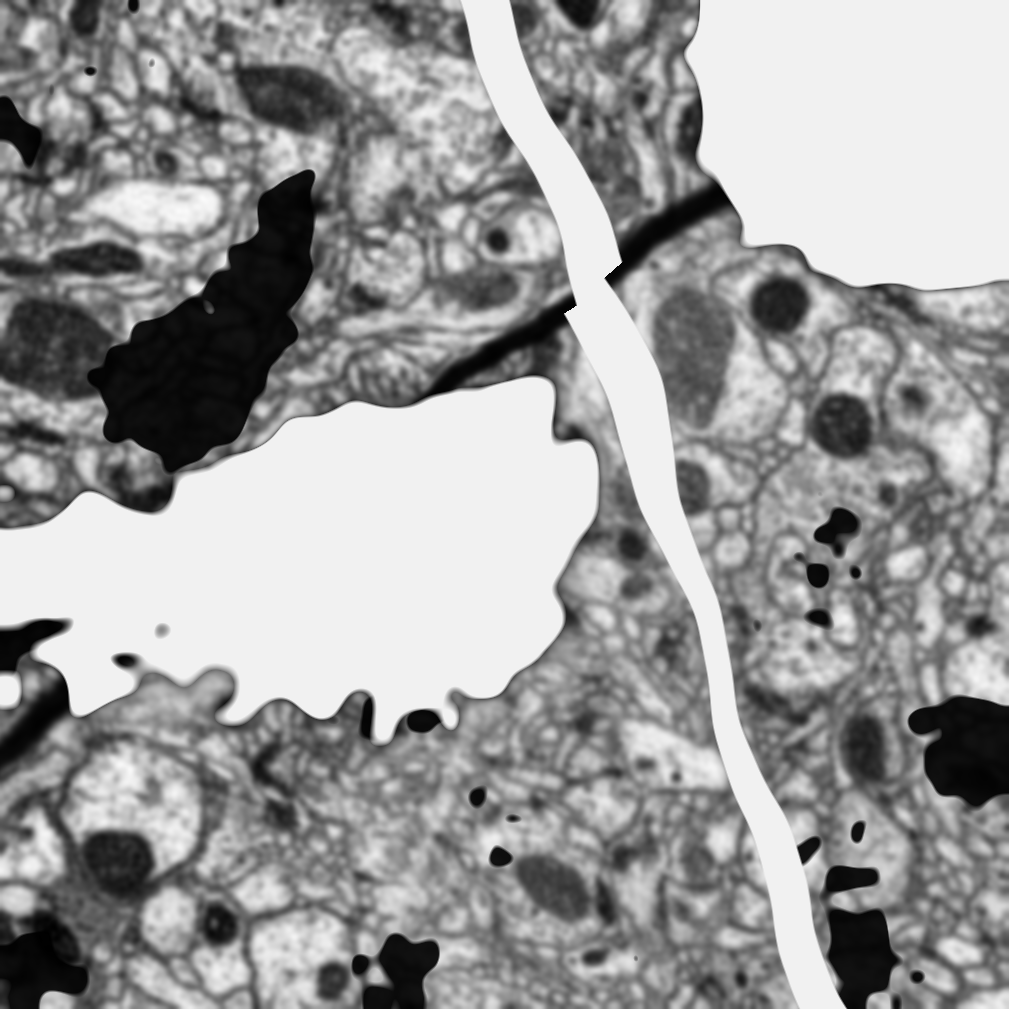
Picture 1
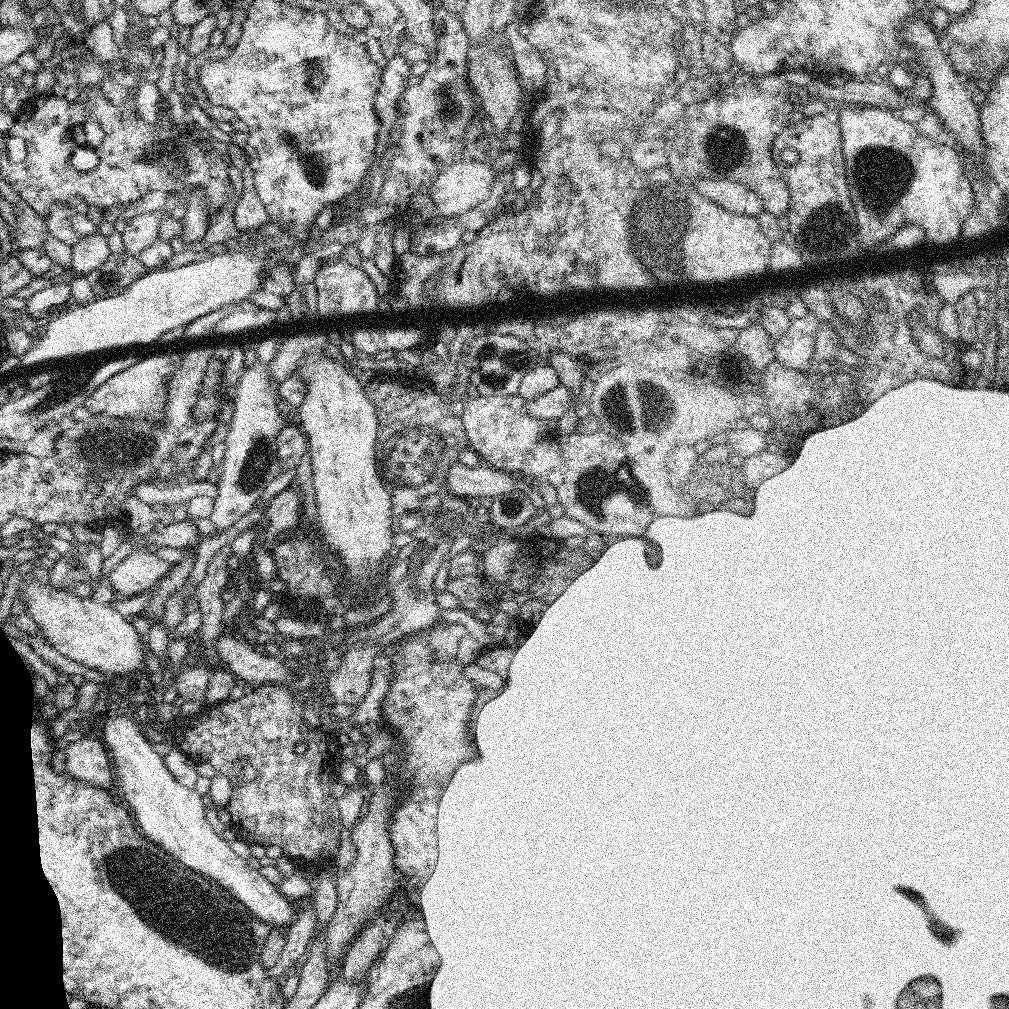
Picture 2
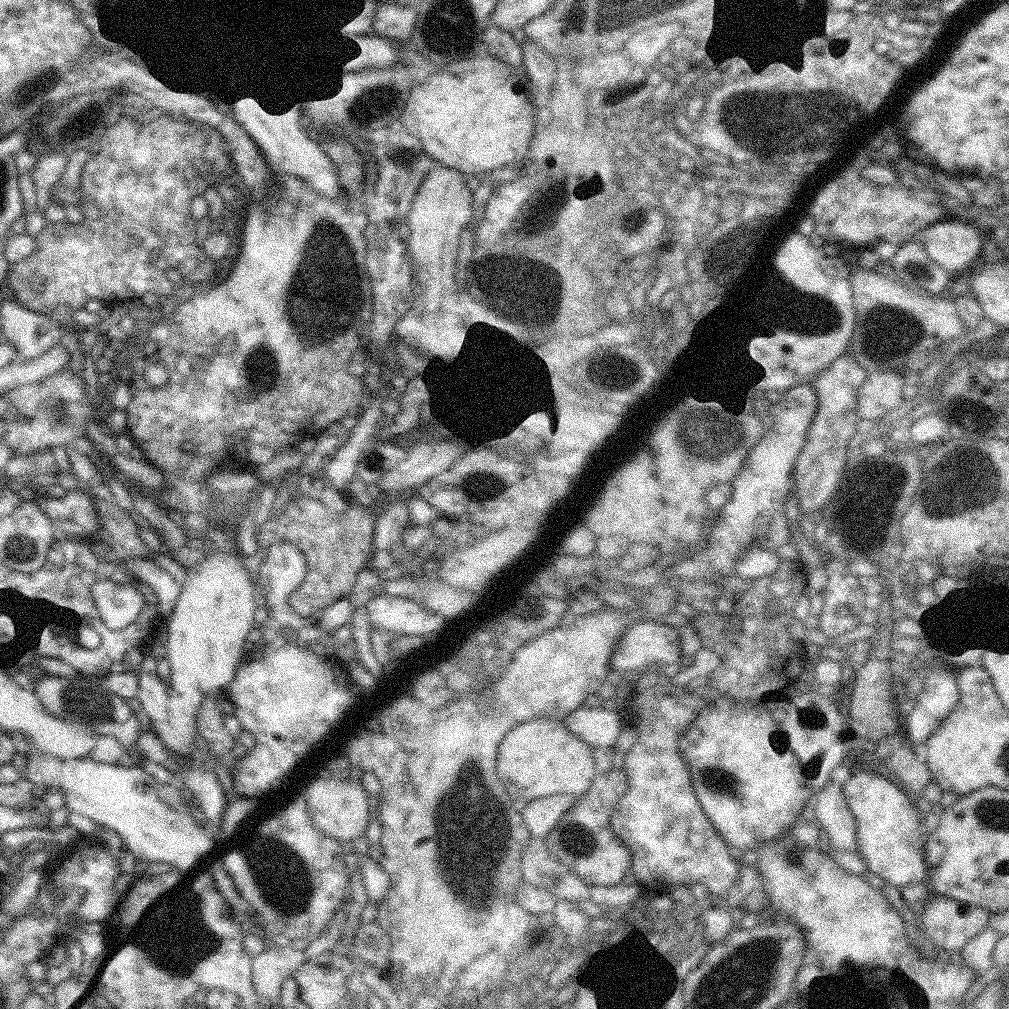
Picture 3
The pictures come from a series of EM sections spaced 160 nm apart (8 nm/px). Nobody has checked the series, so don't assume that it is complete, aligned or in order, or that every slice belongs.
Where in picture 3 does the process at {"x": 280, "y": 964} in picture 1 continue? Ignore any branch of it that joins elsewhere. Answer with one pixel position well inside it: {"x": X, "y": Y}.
{"x": 472, "y": 115}

